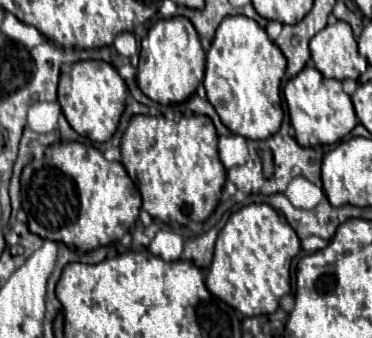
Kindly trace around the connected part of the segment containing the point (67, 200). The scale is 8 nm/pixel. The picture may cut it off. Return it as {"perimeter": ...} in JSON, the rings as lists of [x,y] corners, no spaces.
{"perimeter":[[[69,141],[47,147],[41,161],[23,169],[21,205],[35,235],[89,251],[111,245],[129,231],[139,217],[141,195],[121,163],[107,161],[93,145]]]}

